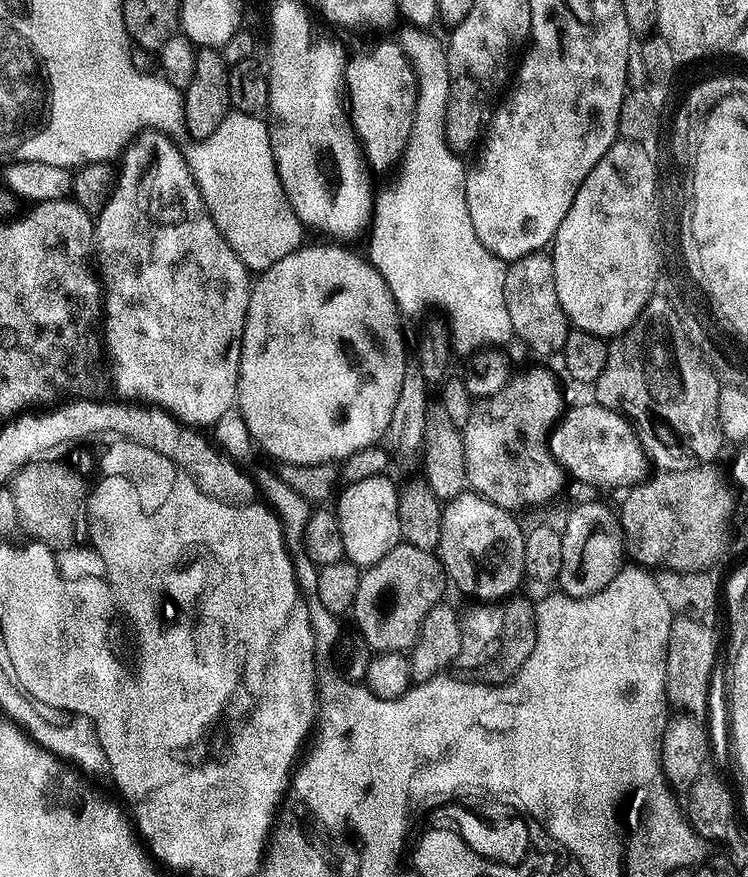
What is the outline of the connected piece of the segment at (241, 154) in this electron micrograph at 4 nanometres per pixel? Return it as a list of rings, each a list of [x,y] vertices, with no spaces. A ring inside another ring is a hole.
[[[229,111],[228,117],[221,122],[218,130],[214,130],[214,134],[210,134],[210,138],[189,143],[189,148],[183,149],[198,190],[204,195],[208,213],[214,218],[214,226],[218,226],[222,238],[226,238],[234,254],[242,258],[252,274],[265,272],[270,266],[274,266],[274,262],[286,258],[286,254],[294,254],[294,250],[301,248],[306,240],[306,226],[298,218],[298,214],[294,214],[286,198],[286,190],[282,190],[282,182],[276,173],[269,125],[262,121],[260,116]]]

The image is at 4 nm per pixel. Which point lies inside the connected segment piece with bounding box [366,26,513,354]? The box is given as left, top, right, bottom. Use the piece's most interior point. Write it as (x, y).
(422, 242)

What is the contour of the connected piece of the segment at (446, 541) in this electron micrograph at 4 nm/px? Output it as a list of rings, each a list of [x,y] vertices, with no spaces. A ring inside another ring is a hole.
[[[466,490],[461,496],[456,496],[455,499],[443,505],[444,513],[442,514],[442,538],[440,539],[440,546],[438,549],[438,559],[445,577],[452,579],[452,584],[460,592],[465,592],[468,596],[473,596],[476,602],[504,602],[513,595],[512,592],[520,583],[525,583],[526,577],[524,575],[524,538],[526,535],[525,529],[520,529],[520,524],[515,520],[513,513],[506,508],[499,508],[494,506],[486,498],[482,498],[474,491]]]

